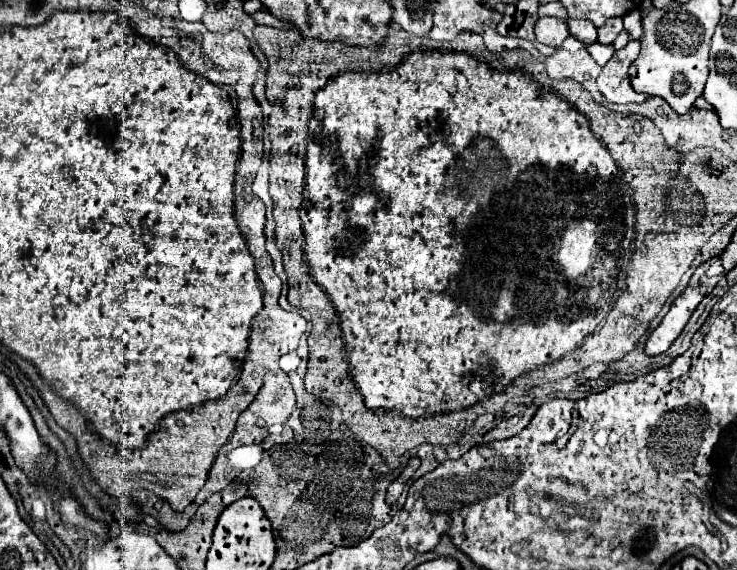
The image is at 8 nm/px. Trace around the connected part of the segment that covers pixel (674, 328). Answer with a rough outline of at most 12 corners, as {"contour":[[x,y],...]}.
{"contour":[[691,281],[671,303],[645,343],[661,355],[679,337],[703,299],[703,283]]}

